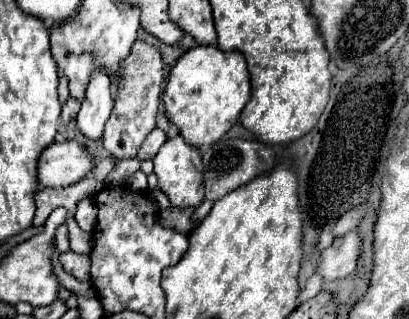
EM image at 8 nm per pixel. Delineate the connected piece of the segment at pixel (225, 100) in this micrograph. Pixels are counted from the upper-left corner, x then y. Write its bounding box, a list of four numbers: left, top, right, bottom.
[163,46,249,146]

